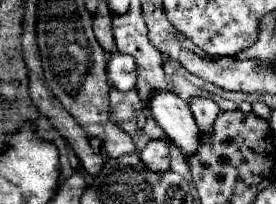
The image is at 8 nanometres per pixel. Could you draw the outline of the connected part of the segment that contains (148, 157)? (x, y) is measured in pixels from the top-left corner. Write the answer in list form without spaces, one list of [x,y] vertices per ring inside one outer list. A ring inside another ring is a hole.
[[[149,141],[139,157],[149,171],[165,173],[169,169],[169,145],[165,141]]]

